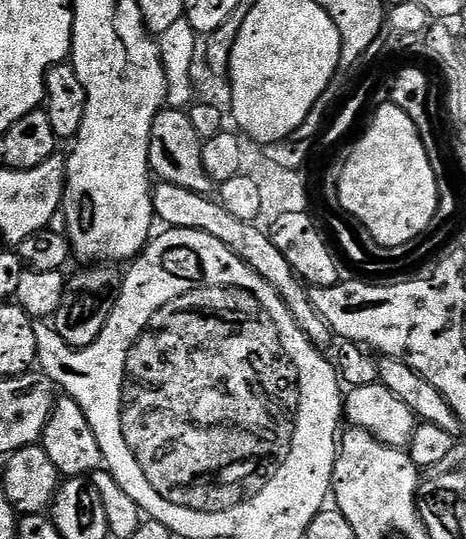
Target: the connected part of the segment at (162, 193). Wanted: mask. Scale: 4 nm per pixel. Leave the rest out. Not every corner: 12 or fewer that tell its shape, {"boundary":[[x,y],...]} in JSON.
{"boundary":[[154,184],[162,226],[203,231],[271,283],[297,326],[325,347],[329,325],[260,224],[220,200]]}

